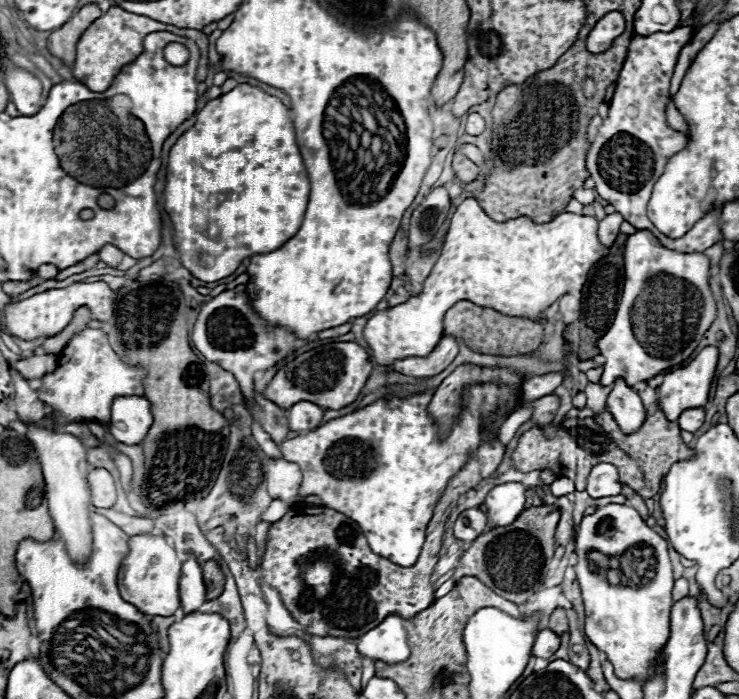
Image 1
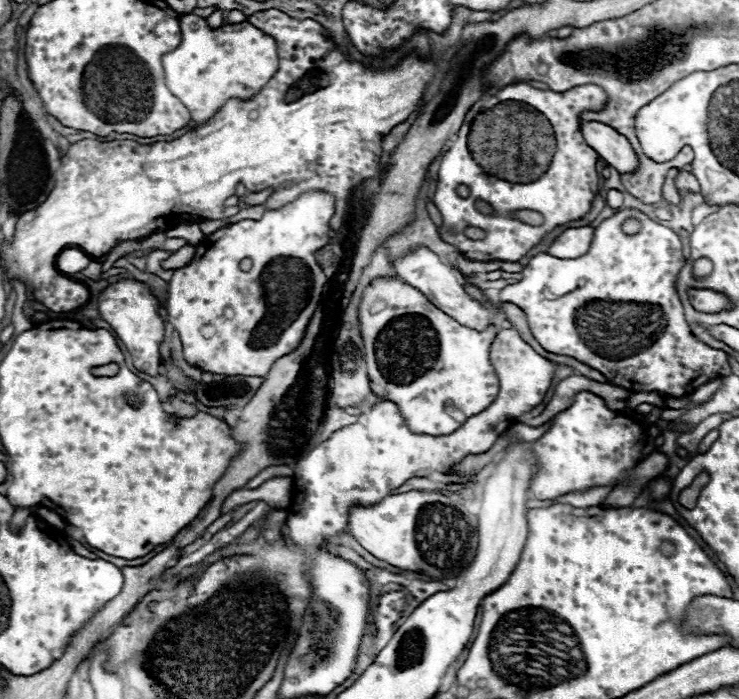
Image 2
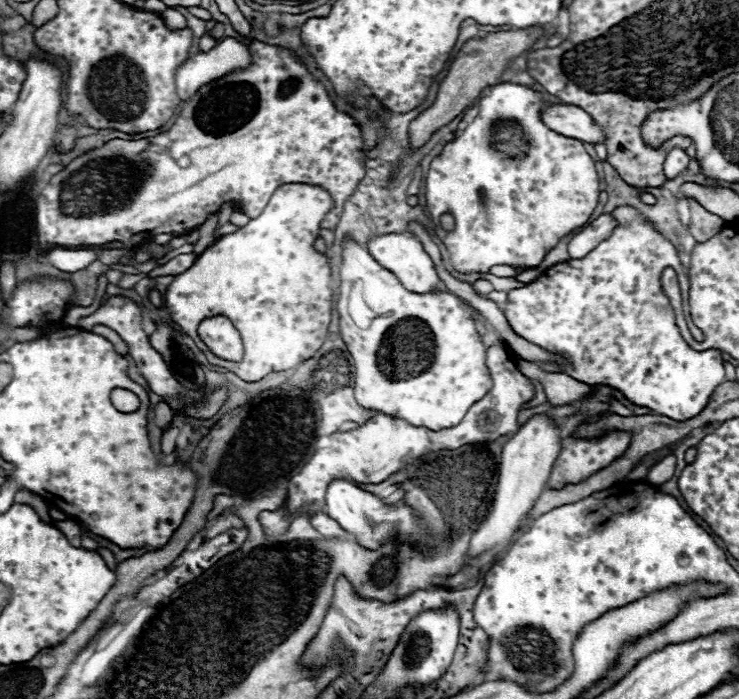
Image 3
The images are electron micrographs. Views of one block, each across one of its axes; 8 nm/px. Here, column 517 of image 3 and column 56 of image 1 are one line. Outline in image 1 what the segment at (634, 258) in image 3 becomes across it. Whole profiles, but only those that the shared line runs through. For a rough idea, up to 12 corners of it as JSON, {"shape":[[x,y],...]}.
{"shape":[[106,282],[52,288],[4,310],[8,334],[52,336],[88,306],[94,320],[114,316]]}

